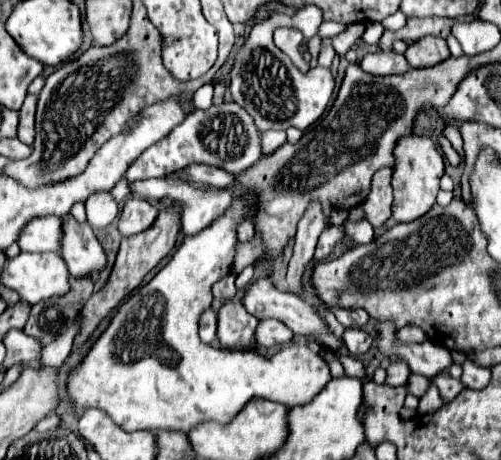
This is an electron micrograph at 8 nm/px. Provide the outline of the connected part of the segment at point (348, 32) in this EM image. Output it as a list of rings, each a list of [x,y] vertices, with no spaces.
[[[355,23],[355,25],[351,25],[349,29],[345,29],[343,33],[339,33],[337,37],[333,37],[333,47],[335,47],[337,55],[343,57],[343,55],[361,39],[363,33],[365,33],[365,25]]]

